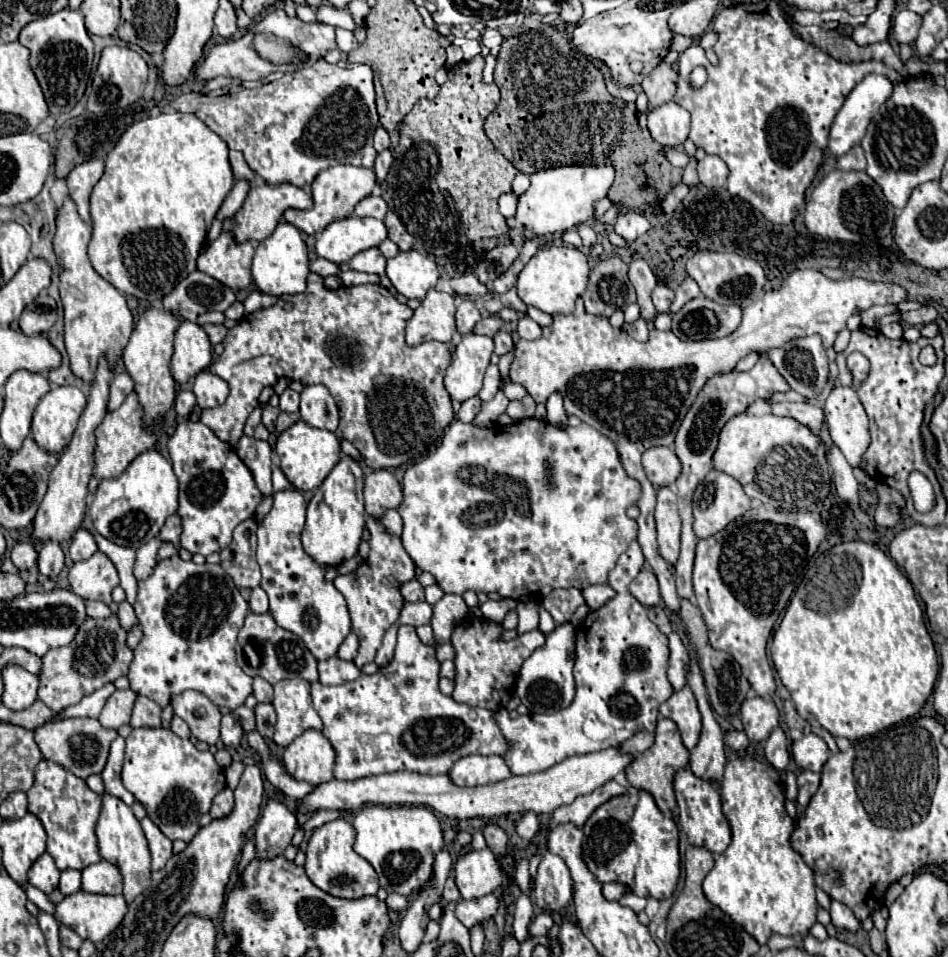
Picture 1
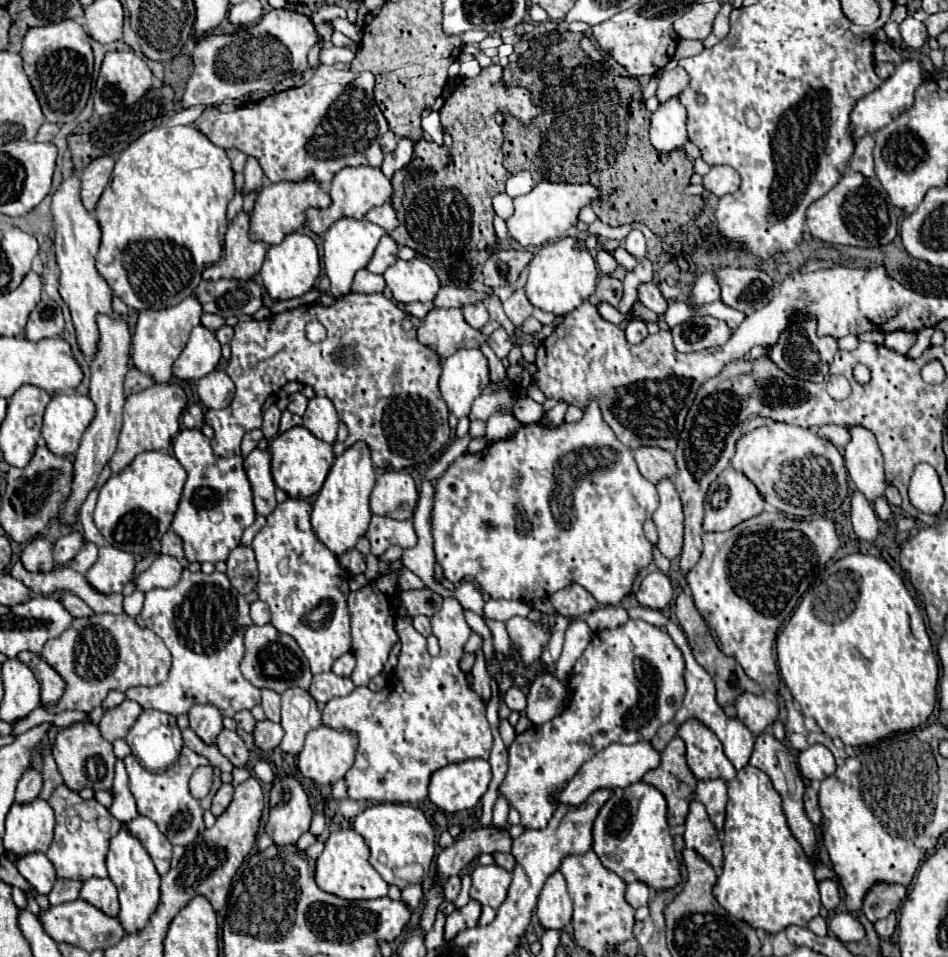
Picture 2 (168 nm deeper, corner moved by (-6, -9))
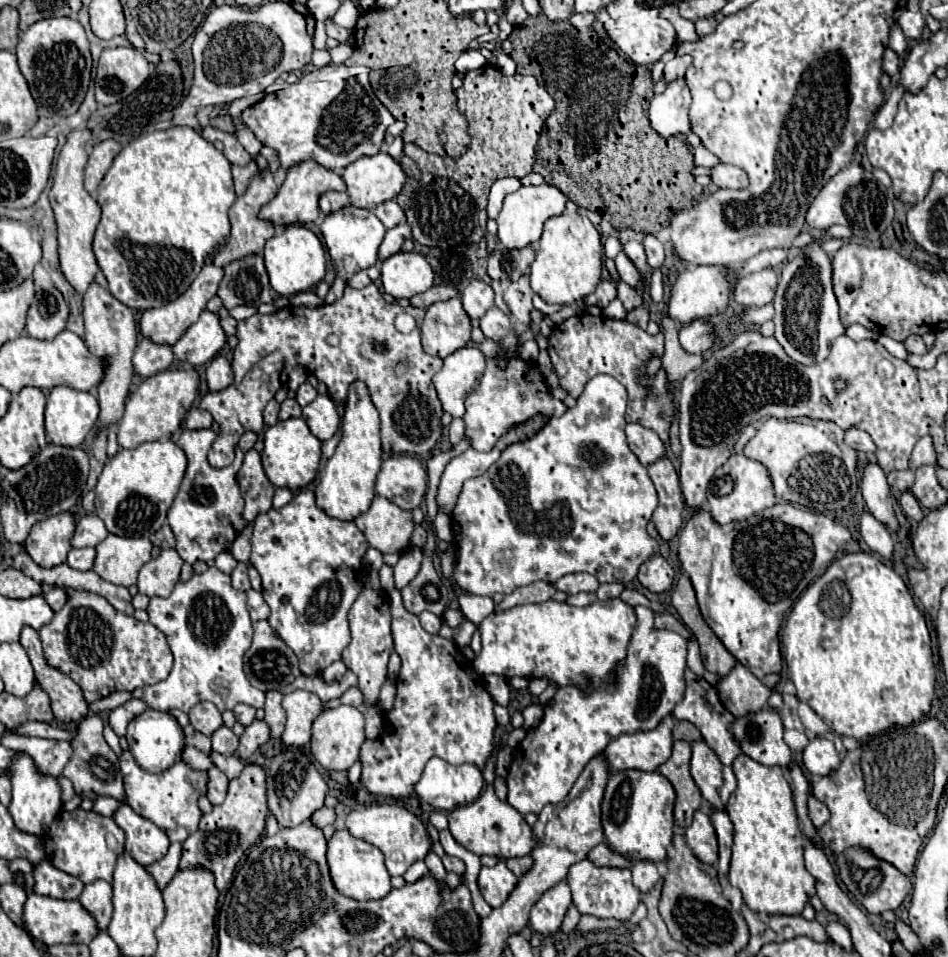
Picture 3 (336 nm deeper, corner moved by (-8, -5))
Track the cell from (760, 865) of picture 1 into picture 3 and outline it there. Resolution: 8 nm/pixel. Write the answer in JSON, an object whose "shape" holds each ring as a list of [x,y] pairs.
{"shape":[[[740,754],[732,762],[738,786],[732,792],[726,812],[734,824],[734,844],[732,844],[732,862],[728,880],[732,886],[740,888],[744,902],[758,914],[802,914],[804,906],[816,894],[816,878],[804,866],[804,836],[796,818],[792,788],[786,778],[786,772],[780,766],[762,766]]]}

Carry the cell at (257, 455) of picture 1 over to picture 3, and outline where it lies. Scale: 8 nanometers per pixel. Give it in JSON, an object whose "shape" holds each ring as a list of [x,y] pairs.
{"shape":[[[248,450],[244,456],[244,464],[238,472],[238,488],[244,498],[242,518],[246,522],[256,520],[258,514],[264,514],[272,508],[274,486],[266,478],[260,454],[256,450]]]}

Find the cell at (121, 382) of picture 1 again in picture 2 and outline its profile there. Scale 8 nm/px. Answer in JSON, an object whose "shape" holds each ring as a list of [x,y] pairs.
{"shape":[[[130,368],[128,374],[126,374],[126,382],[124,382],[124,394],[130,396],[130,394],[134,394],[134,392],[146,390],[146,388],[152,386],[152,384],[154,384],[154,382],[152,382],[150,376],[142,374],[142,372],[136,370],[136,368]]]}

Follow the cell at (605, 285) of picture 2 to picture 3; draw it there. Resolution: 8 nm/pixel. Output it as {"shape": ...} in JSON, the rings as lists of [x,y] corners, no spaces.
{"shape":[[[606,280],[606,282],[600,282],[596,292],[594,292],[594,298],[596,298],[596,304],[598,306],[606,306],[608,302],[612,302],[616,298],[616,288],[614,288],[614,282],[612,280]]]}

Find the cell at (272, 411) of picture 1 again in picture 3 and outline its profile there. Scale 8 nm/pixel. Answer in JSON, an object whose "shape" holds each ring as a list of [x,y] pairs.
{"shape":[[[270,400],[268,406],[264,408],[264,422],[266,426],[272,426],[278,422],[278,410],[280,410],[280,404],[276,400]]]}

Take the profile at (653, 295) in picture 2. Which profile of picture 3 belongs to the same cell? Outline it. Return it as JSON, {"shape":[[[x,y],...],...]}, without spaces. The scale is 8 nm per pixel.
{"shape":[[[620,252],[620,254],[616,256],[616,268],[618,268],[620,278],[622,278],[626,284],[630,284],[632,288],[640,288],[640,286],[642,286],[638,268],[630,262],[630,258],[626,258],[624,252]]]}

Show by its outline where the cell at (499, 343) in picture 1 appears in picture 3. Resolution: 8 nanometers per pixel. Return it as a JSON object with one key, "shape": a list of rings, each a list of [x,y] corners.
{"shape":[[[492,306],[482,318],[480,318],[480,330],[490,340],[502,340],[510,332],[510,318],[496,306]]]}

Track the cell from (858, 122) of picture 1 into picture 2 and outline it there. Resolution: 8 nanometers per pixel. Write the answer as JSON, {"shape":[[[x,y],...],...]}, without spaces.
{"shape":[[[906,60],[902,66],[896,68],[896,72],[884,80],[876,90],[866,94],[858,100],[850,114],[850,136],[854,140],[860,140],[866,134],[874,134],[880,130],[880,126],[886,126],[892,118],[898,118],[902,112],[906,112],[914,102],[914,90],[922,84],[922,70],[916,60]]]}

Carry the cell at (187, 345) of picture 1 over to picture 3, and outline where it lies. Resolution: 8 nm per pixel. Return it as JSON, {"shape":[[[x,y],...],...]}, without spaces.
{"shape":[[[204,310],[196,324],[192,324],[182,338],[172,346],[178,360],[186,360],[192,366],[210,362],[226,344],[226,334],[220,326],[218,314]]]}

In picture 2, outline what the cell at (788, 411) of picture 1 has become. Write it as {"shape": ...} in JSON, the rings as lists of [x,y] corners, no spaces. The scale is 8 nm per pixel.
{"shape":[[[828,424],[828,426],[818,426],[816,428],[816,434],[828,442],[832,442],[834,446],[838,448],[844,448],[846,442],[850,440],[850,434],[848,430],[844,430],[842,426],[836,426],[836,424]]]}

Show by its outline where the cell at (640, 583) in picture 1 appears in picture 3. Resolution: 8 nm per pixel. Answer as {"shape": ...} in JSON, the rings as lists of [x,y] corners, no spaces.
{"shape":[[[650,556],[638,570],[638,580],[644,588],[648,588],[650,592],[666,592],[670,590],[672,582],[674,582],[674,570],[672,566],[660,556]]]}

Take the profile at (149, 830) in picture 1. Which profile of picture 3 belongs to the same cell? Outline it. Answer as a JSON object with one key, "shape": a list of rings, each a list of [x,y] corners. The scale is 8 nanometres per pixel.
{"shape":[[[128,804],[118,806],[112,818],[124,830],[126,852],[138,864],[144,864],[144,866],[154,864],[166,856],[168,846],[170,846],[168,836],[158,826],[154,826],[150,820],[136,814]]]}

